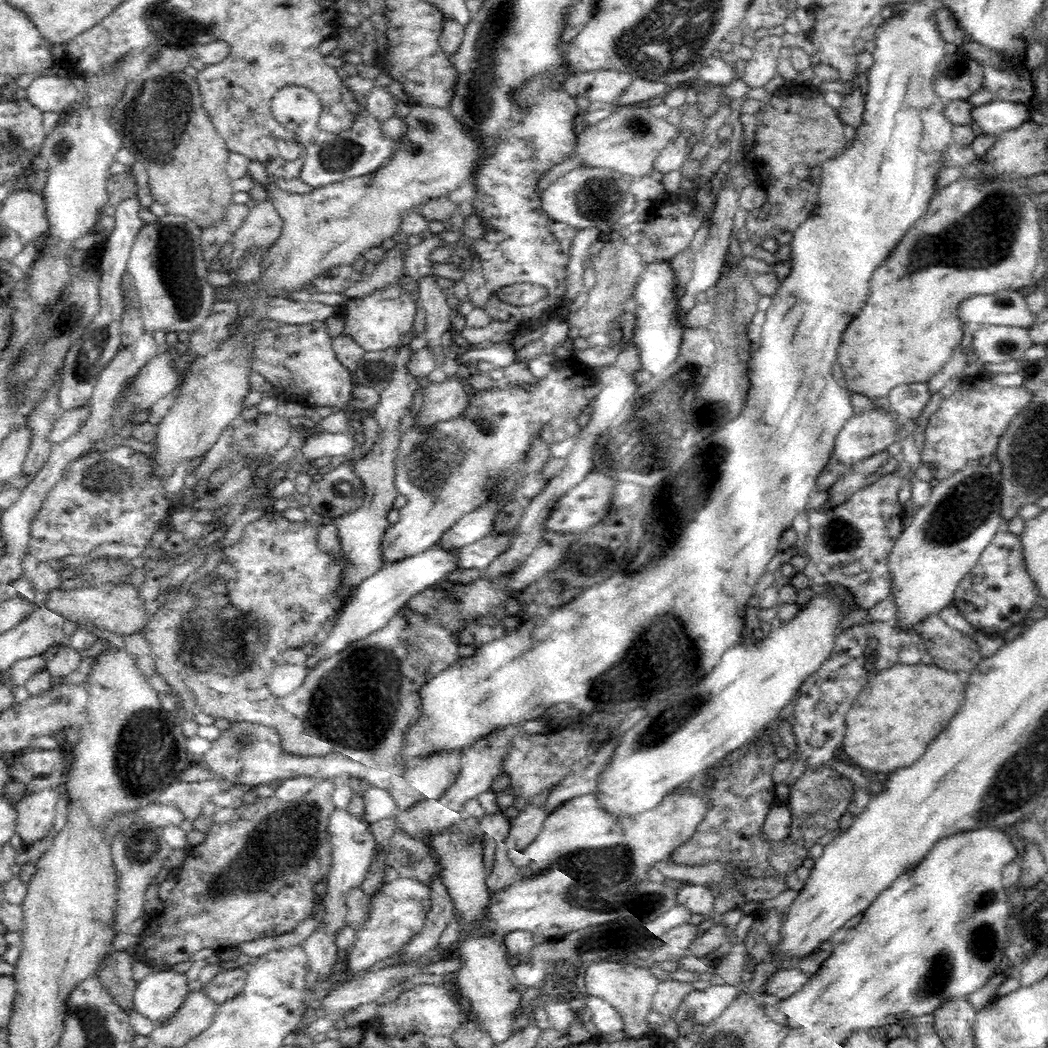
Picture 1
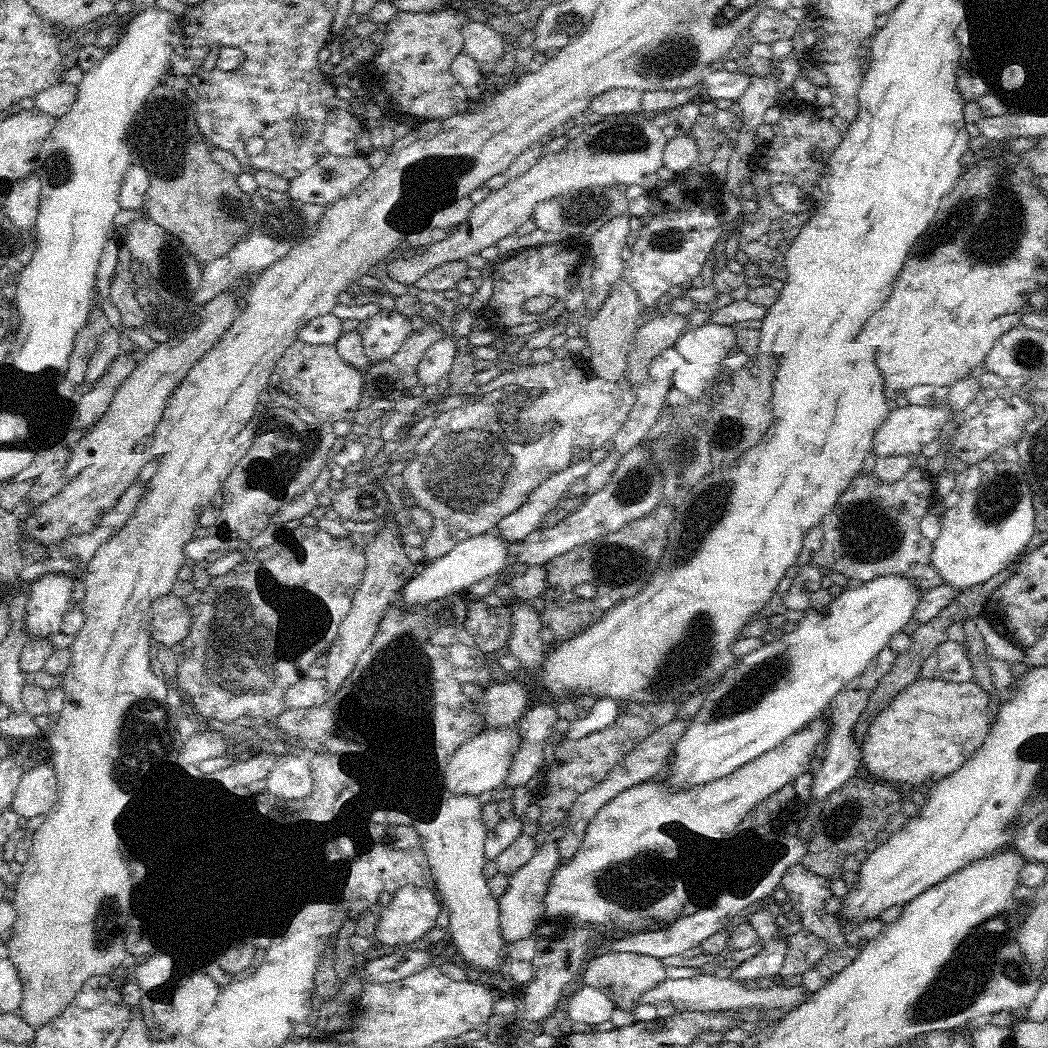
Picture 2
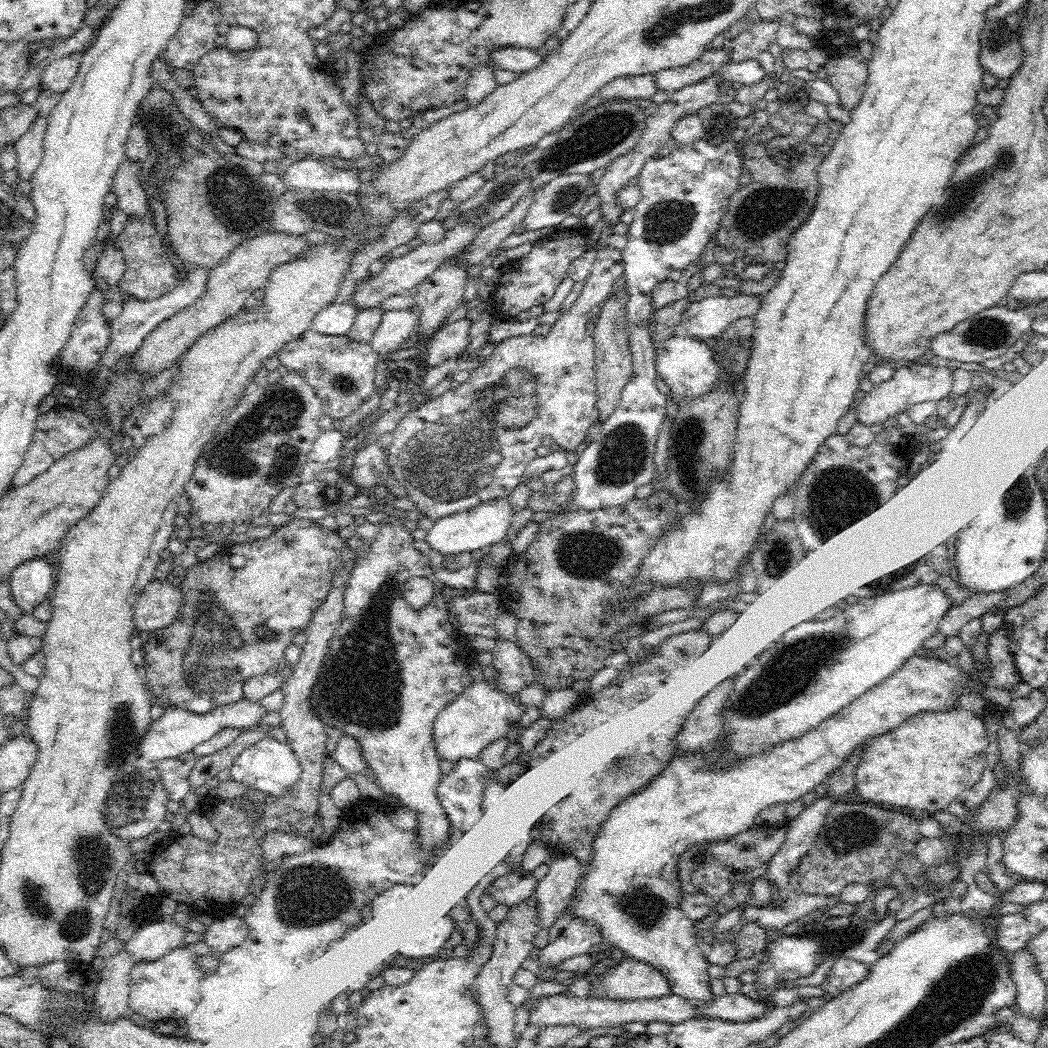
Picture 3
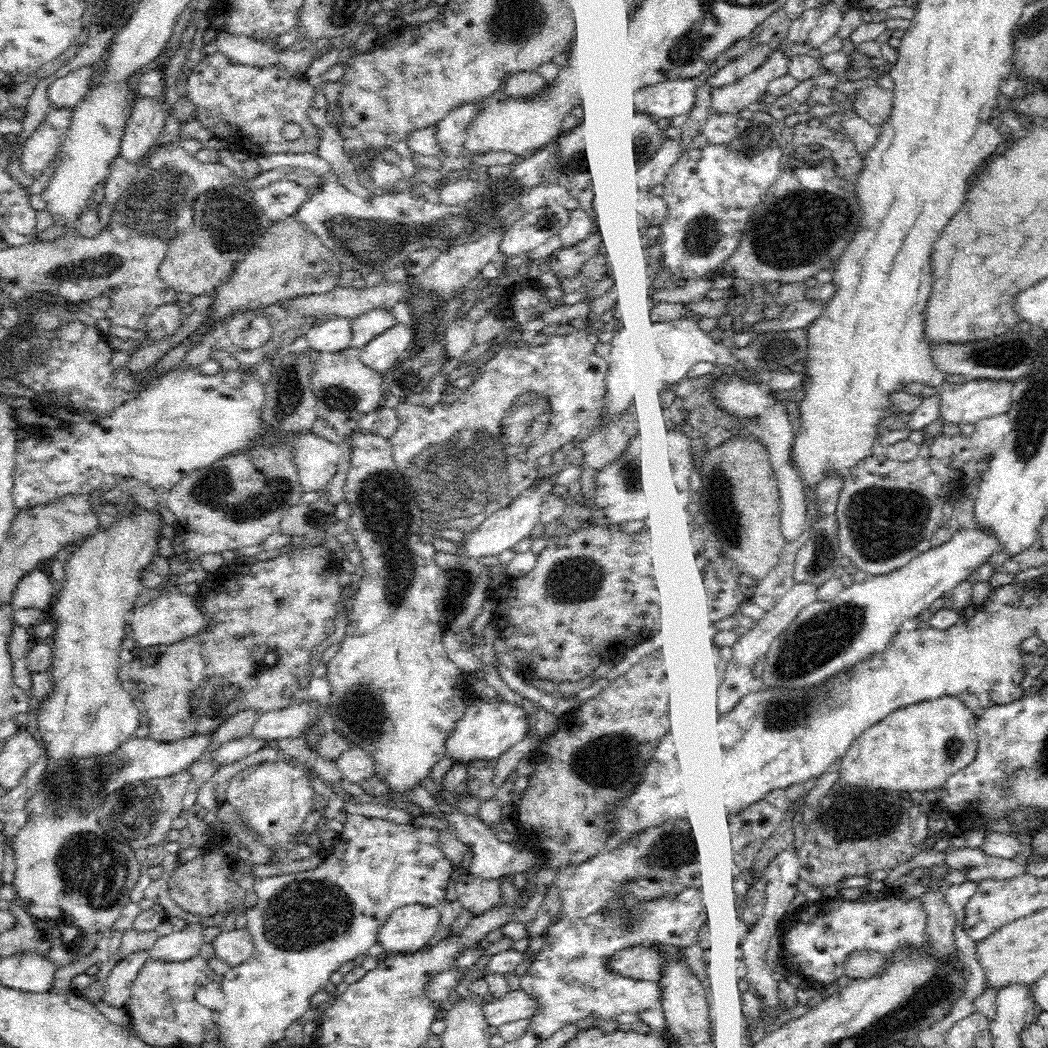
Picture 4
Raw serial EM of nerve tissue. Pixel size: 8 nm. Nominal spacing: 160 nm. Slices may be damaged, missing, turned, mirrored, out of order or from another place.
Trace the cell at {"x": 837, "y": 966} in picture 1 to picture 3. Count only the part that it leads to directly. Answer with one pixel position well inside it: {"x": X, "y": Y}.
{"x": 945, "y": 983}

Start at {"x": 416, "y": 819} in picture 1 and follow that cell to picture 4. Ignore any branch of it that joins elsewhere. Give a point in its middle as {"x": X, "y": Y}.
{"x": 488, "y": 730}

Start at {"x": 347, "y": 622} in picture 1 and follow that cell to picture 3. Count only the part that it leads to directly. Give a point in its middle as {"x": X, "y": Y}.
{"x": 488, "y": 523}

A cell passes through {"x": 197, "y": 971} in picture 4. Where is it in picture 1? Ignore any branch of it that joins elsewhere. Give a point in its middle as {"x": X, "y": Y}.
{"x": 196, "y": 1013}

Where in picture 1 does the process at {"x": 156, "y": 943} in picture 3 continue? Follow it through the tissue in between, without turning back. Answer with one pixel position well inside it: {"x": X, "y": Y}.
{"x": 159, "y": 994}

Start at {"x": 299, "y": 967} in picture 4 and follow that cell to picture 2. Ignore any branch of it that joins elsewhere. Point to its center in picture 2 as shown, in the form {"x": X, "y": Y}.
{"x": 252, "y": 1018}

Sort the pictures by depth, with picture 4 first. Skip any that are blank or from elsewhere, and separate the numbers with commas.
4, 3, 2, 1

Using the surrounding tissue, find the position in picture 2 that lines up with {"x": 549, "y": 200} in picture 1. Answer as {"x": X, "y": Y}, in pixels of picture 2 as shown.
{"x": 551, "y": 210}

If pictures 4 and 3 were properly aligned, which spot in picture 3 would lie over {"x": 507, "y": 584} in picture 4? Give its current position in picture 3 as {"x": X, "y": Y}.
{"x": 510, "y": 564}

